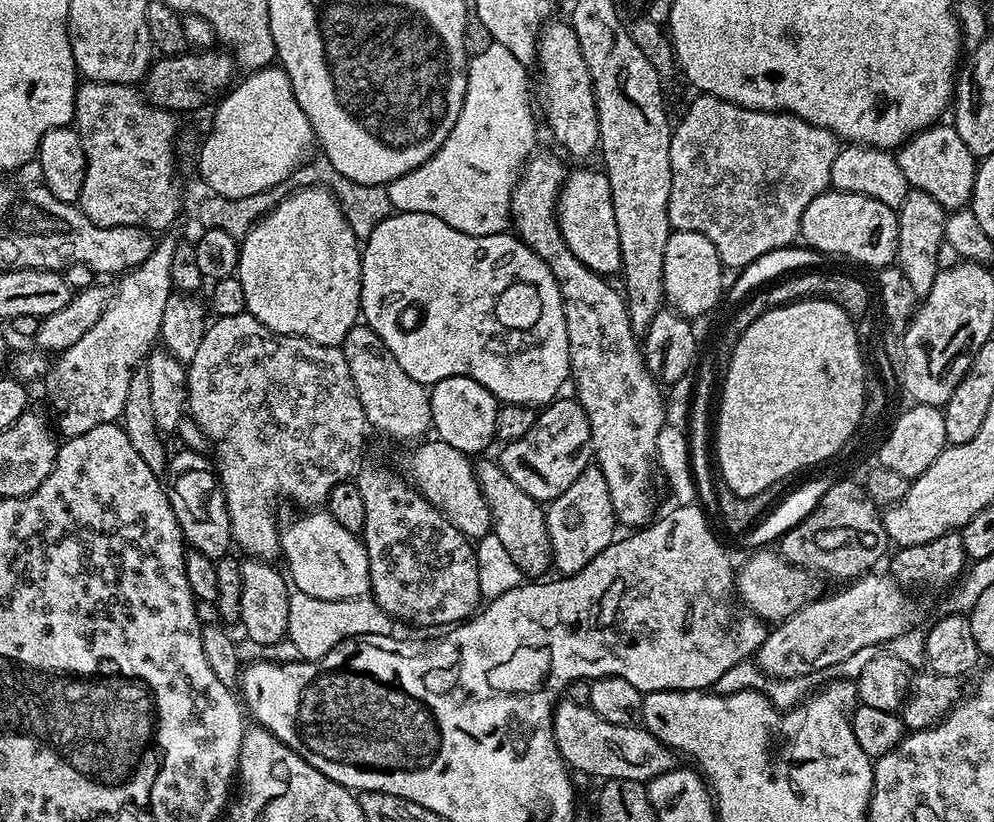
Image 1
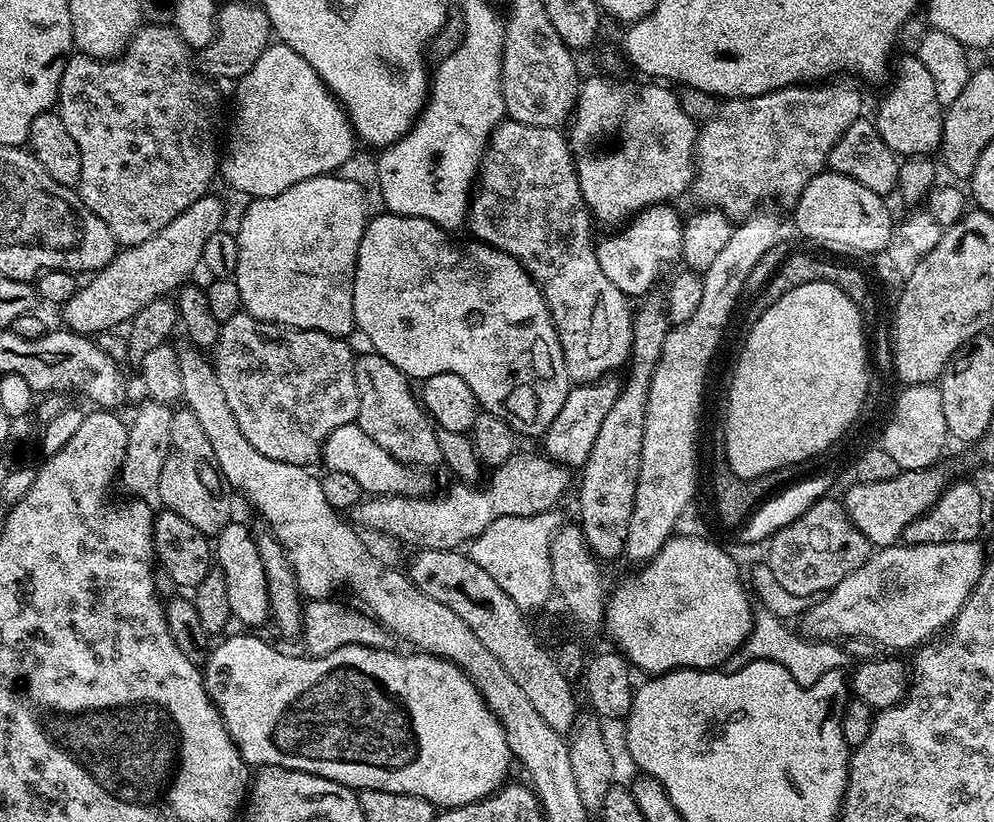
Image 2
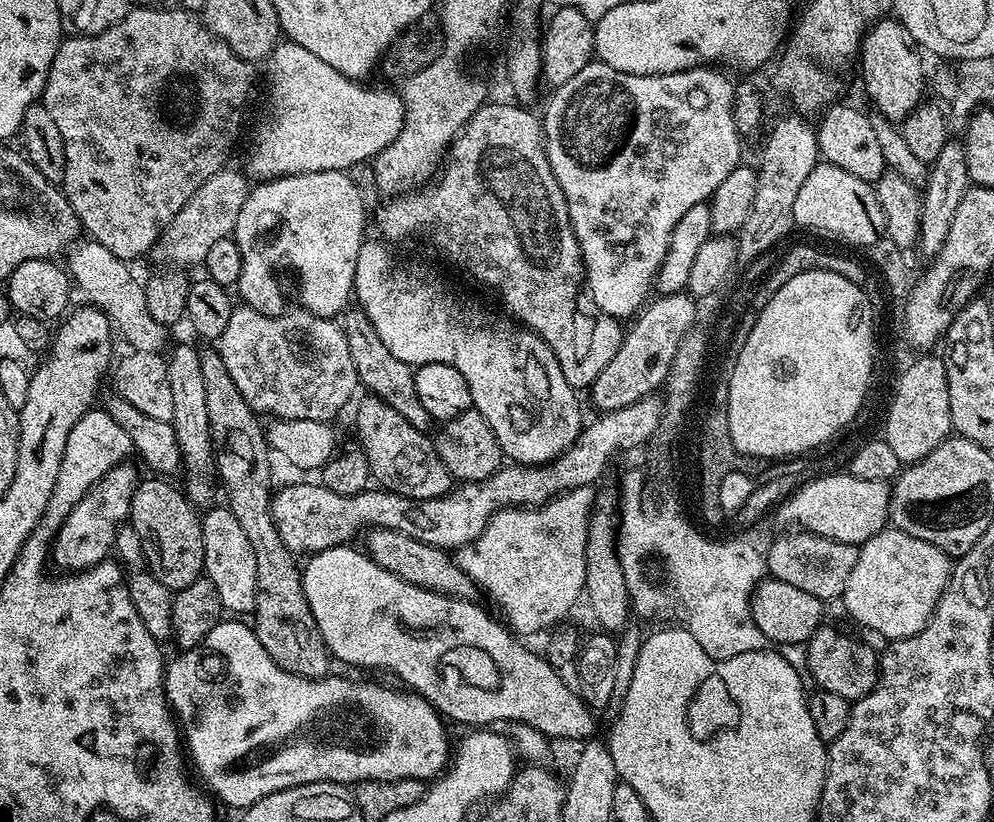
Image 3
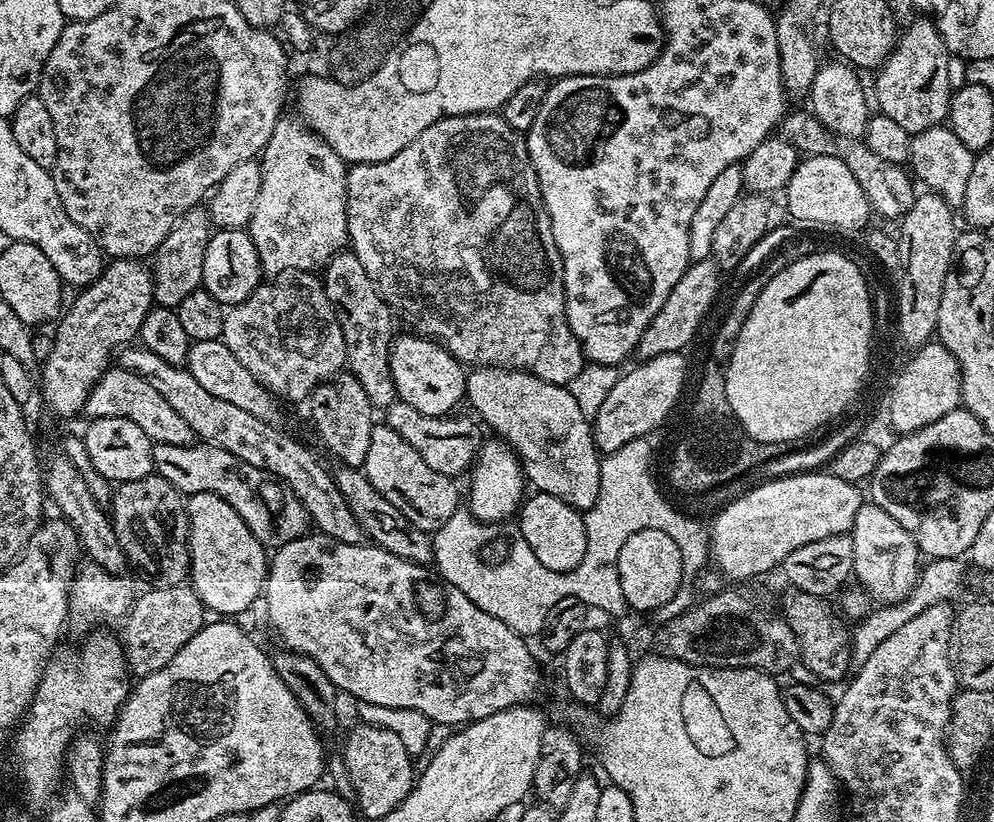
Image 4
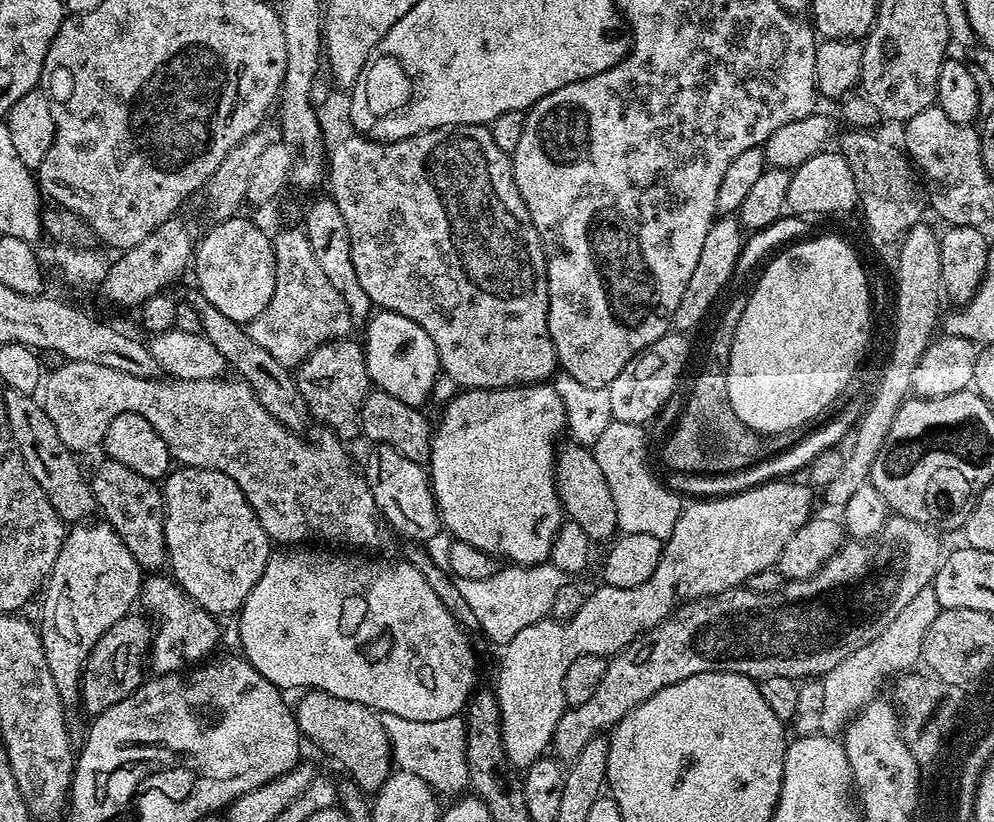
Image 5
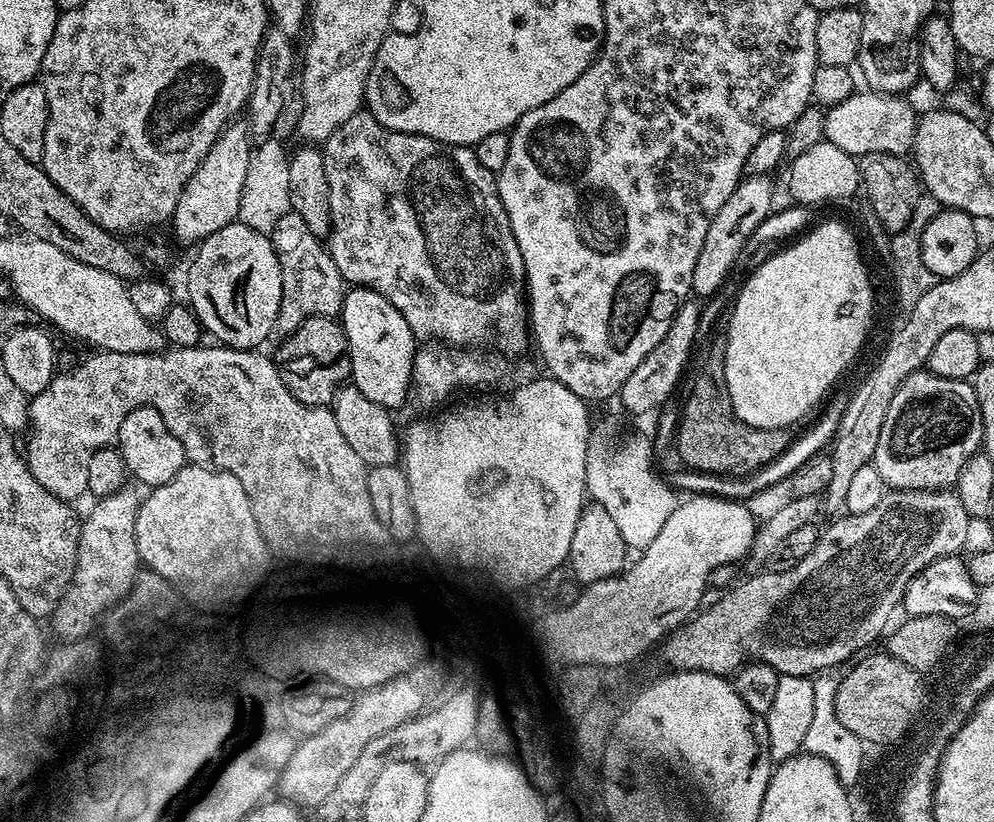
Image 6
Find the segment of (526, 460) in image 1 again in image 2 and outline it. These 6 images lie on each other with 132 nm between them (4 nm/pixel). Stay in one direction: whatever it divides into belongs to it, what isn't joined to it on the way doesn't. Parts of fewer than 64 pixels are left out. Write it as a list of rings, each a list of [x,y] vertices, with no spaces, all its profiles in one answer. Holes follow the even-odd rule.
[[[612,378],[598,380],[594,384],[569,387],[568,397],[566,402],[562,402],[562,410],[558,414],[558,418],[554,418],[554,422],[542,437],[543,455],[569,469],[579,469],[583,466],[594,446],[594,438],[598,438],[598,430],[601,428],[603,420],[606,419],[606,414],[614,406],[620,390],[621,385],[615,384]]]

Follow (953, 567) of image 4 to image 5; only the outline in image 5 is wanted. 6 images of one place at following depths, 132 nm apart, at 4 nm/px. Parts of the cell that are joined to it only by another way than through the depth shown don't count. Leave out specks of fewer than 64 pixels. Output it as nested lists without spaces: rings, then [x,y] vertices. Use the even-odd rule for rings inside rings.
[[[932,587],[923,588],[914,594],[906,608],[894,618],[894,622],[882,630],[882,634],[824,674],[820,682],[822,696],[818,716],[819,731],[823,735],[839,735],[852,717],[875,699],[879,693],[878,680],[894,673],[897,675],[899,672],[909,671],[916,662],[919,663],[925,634],[940,610],[940,603]]]

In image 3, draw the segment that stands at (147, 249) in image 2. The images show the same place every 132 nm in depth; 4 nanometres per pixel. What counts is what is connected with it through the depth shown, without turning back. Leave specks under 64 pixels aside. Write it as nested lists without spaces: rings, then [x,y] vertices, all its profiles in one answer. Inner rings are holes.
[[[225,166],[221,172],[206,178],[198,190],[174,214],[168,229],[160,235],[154,249],[154,256],[165,260],[168,266],[184,266],[180,264],[203,265],[206,253],[215,246],[217,242],[229,239],[236,231],[238,213],[242,210],[242,202],[246,202],[250,191],[249,177],[243,171],[235,172],[232,166]]]

